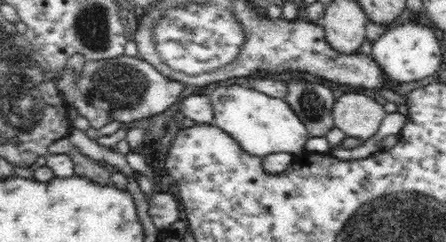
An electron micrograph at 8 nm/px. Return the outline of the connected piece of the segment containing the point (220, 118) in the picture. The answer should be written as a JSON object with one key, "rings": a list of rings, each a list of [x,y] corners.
{"rings":[[[242,80],[232,86],[218,87],[207,94],[214,112],[215,126],[234,138],[245,153],[255,157],[269,154],[290,153],[295,156],[305,151],[310,134],[285,98],[275,98],[241,86]]]}

